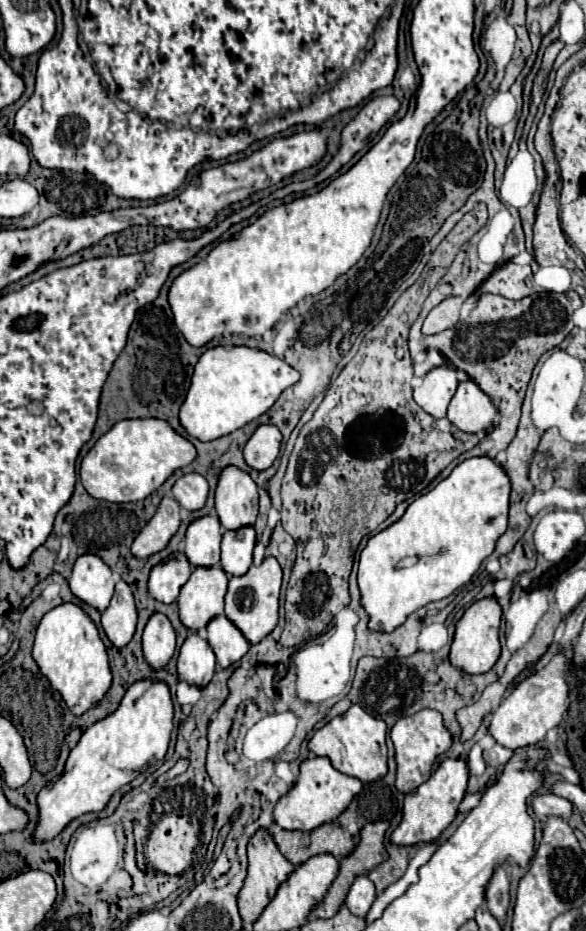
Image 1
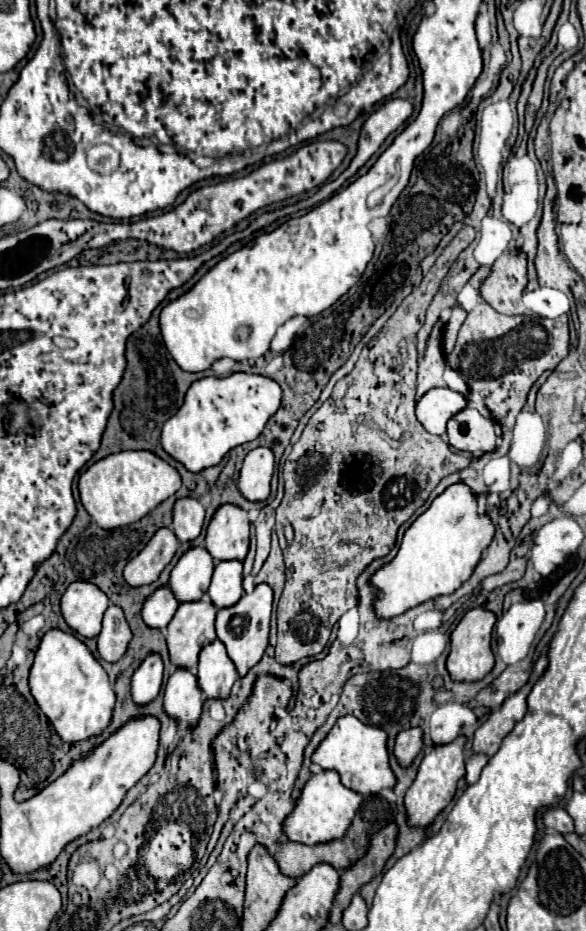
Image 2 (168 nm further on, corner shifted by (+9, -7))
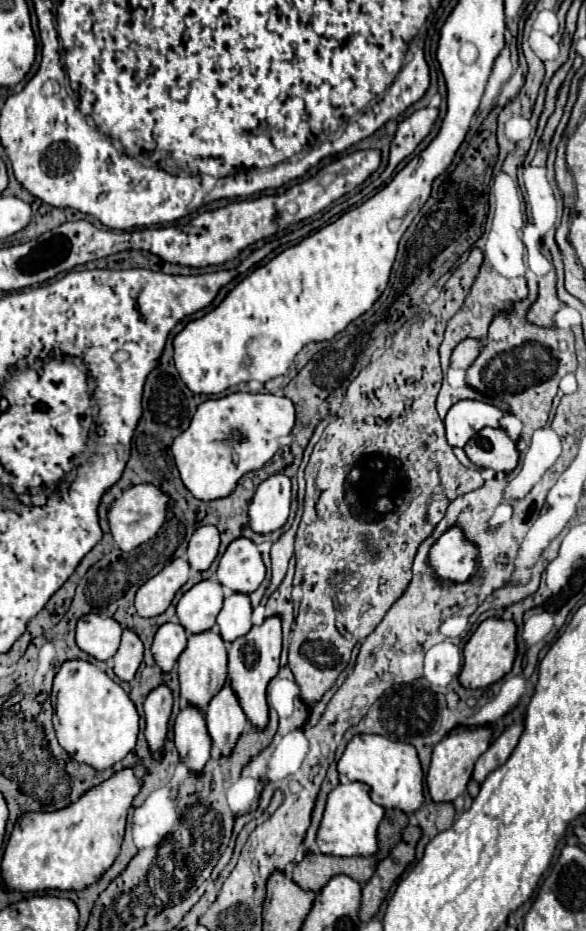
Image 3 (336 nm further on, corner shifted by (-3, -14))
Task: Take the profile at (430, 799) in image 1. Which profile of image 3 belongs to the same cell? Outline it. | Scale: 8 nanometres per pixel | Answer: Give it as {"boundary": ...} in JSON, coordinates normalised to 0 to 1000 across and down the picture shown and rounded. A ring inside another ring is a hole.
{"boundary":[[[823,779],[823,781],[795,783],[788,787],[768,787],[741,802],[737,820],[734,820],[734,826],[730,826],[730,832],[727,832],[730,852],[734,852],[741,863],[775,863],[785,854],[795,852],[795,843],[805,835],[809,820],[833,805],[836,792],[840,792],[836,781]]]}

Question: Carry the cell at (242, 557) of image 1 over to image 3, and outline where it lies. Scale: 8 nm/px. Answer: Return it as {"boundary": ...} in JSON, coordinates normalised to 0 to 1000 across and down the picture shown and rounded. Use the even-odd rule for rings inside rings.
{"boundary":[[[386,639],[382,652],[372,658],[372,678],[382,689],[413,684],[430,673],[430,650],[423,639]]]}

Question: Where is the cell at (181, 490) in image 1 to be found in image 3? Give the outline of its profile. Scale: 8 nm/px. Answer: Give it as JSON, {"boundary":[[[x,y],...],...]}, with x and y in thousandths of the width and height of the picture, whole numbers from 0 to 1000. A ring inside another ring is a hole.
{"boundary":[[[362,564],[338,566],[328,573],[328,579],[321,583],[317,600],[334,613],[348,613],[358,609],[358,605],[369,600],[375,588],[375,573]]]}

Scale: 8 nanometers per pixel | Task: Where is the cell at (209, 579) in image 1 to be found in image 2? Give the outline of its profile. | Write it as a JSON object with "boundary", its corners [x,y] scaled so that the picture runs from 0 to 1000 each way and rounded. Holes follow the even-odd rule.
{"boundary":[[[355,642],[338,644],[334,649],[307,649],[294,668],[283,675],[283,690],[287,690],[287,700],[290,709],[300,718],[334,718],[338,715],[338,702],[341,698],[369,687],[365,679],[365,666],[369,666],[369,653],[355,649]]]}

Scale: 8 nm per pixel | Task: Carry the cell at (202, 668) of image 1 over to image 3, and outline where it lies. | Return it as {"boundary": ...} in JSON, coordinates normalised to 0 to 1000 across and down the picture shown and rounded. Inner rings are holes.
{"boundary":[[[317,757],[304,766],[297,777],[297,798],[317,822],[331,830],[341,830],[358,815],[362,800],[362,794],[355,794],[355,781],[348,781],[348,764],[341,764],[341,759]]]}

